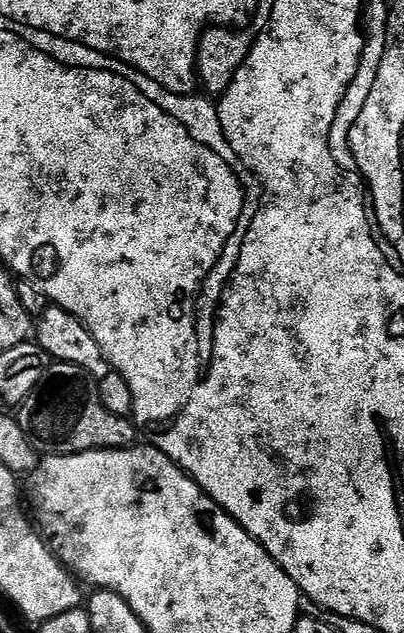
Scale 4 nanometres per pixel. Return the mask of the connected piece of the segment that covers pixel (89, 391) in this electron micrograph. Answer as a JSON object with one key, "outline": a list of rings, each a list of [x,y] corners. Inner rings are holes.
{"outline":[[[55,362],[47,367],[45,376],[37,380],[37,388],[18,407],[19,427],[36,451],[48,454],[80,454],[86,450],[122,450],[132,445],[137,430],[130,417],[113,416],[101,404],[92,379],[68,362]]]}

